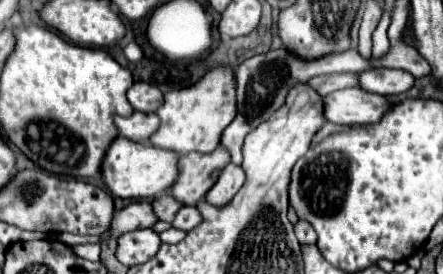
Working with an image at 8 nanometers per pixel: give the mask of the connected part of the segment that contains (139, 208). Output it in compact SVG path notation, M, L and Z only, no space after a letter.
M134 202L134 204L114 212L114 222L110 226L110 232L118 238L126 230L152 228L156 222L158 222L158 216L154 214L150 202Z

